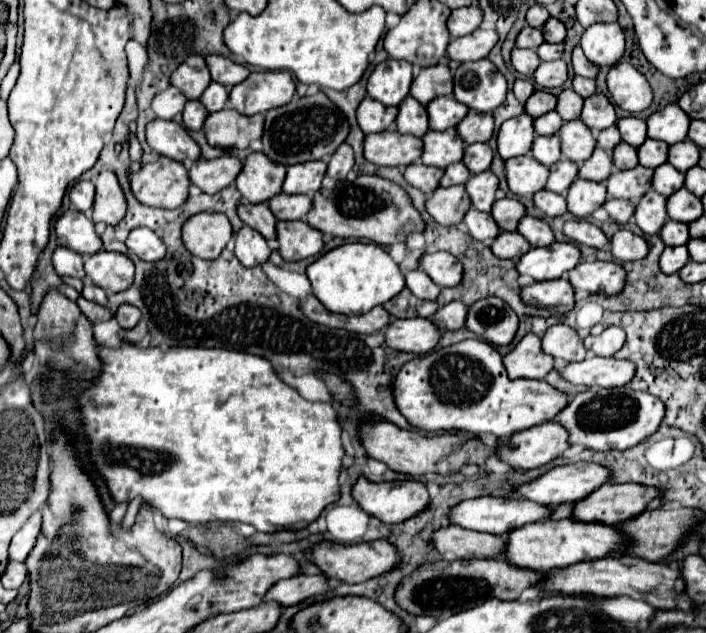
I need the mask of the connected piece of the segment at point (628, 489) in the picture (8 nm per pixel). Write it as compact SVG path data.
M605 483L573 505L573 517L579 521L619 525L621 521L643 513L645 507L657 497L659 491L653 487L643 487L635 483Z

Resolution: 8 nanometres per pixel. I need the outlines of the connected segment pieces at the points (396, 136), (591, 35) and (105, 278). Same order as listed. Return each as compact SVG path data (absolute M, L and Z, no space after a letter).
M385 129L381 133L367 135L363 141L365 159L373 165L403 167L419 159L421 139L413 135L403 135L395 129Z
M595 23L581 35L585 57L597 67L613 67L625 51L625 33L617 23Z
M99 251L85 257L85 275L105 291L123 291L133 283L133 263L123 253Z

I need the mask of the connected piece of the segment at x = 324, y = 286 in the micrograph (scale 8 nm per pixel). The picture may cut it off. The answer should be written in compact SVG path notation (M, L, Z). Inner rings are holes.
M359 241L339 245L321 255L307 267L307 279L319 303L325 309L341 315L361 315L371 311L373 307L395 297L405 287L405 279L397 263L387 255L387 251L383 251L383 247Z

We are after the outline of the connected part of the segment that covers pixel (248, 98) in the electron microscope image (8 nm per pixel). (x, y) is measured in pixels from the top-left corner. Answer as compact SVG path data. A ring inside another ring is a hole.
M285 71L251 73L243 83L231 87L229 103L243 115L267 113L279 105L287 105L295 93L295 83Z

